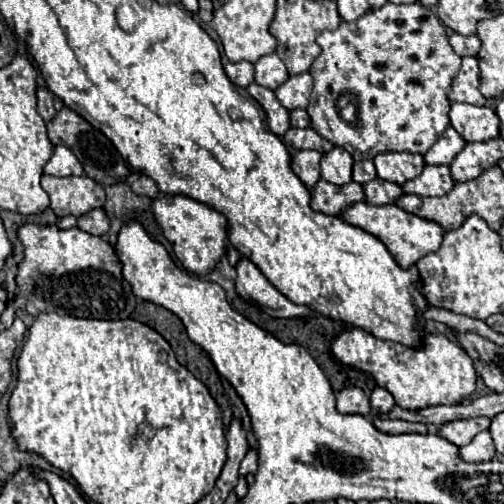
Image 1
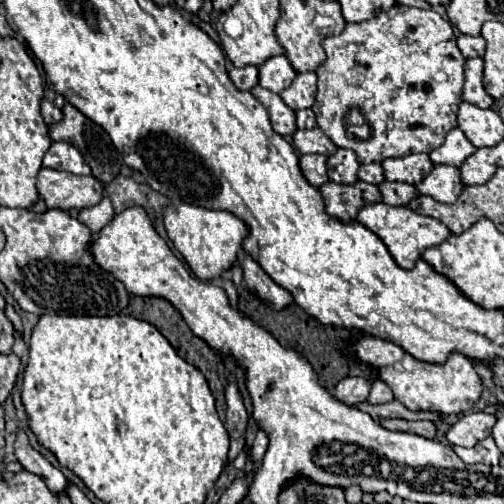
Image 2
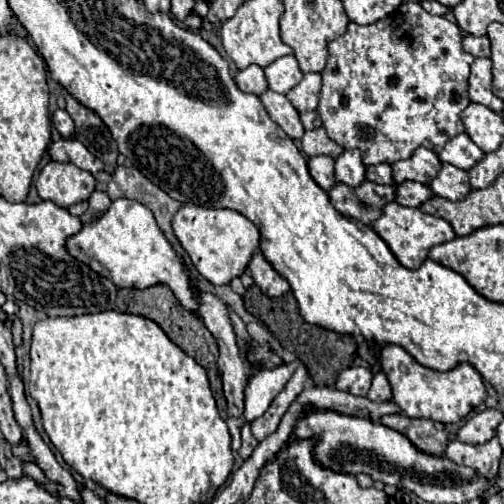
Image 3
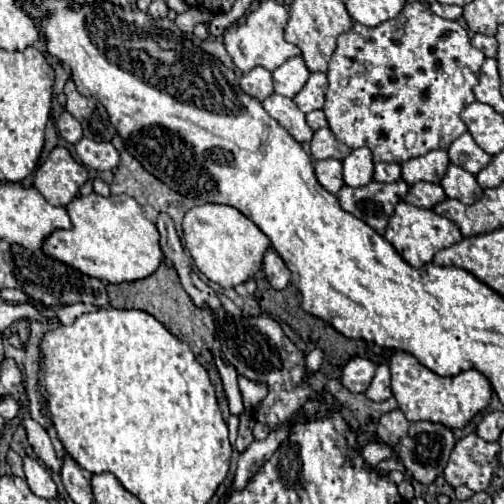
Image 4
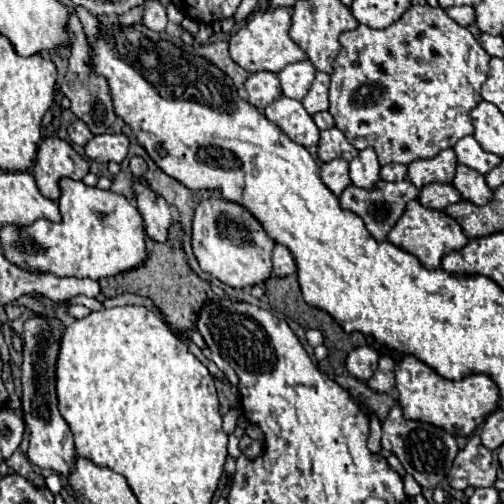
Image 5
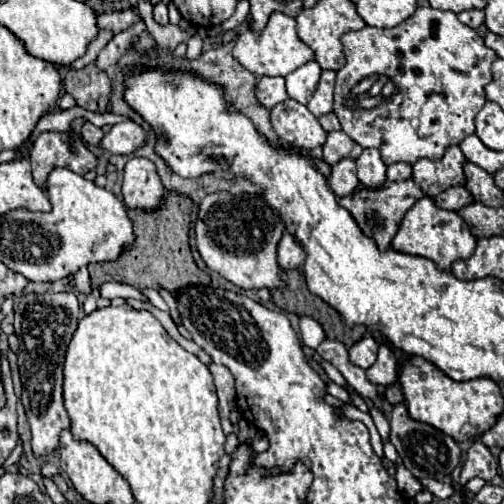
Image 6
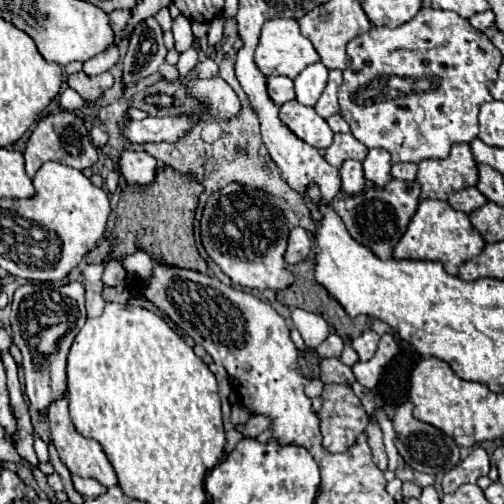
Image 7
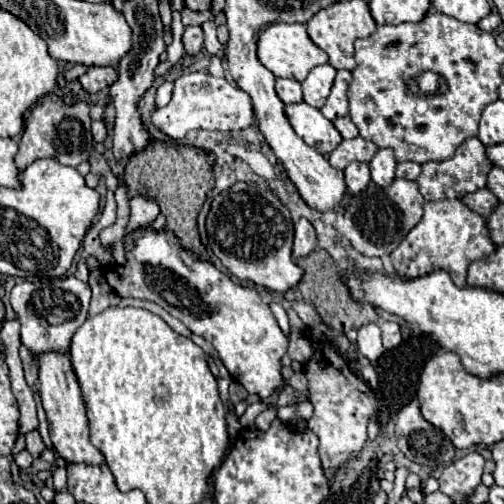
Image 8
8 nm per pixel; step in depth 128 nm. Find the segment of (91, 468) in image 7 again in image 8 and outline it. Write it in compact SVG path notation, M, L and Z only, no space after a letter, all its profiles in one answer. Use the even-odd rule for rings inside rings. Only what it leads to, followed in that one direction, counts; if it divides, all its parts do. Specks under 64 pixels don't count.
M54 352L42 354L40 358L40 398L42 406L48 416L50 426L50 438L56 448L56 452L68 462L68 464L92 464L92 466L104 466L102 452L92 446L88 440L88 418L84 410L82 392L78 386L78 380L72 372L72 364L68 354L60 356Z

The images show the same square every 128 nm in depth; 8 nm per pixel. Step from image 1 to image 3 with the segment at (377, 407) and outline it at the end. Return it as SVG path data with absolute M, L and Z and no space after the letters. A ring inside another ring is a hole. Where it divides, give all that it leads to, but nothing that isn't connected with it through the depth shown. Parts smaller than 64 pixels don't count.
M378 372L372 380L372 388L368 392L368 398L372 402L388 402L392 400L392 390L390 390L390 384L386 380L386 374L384 372Z

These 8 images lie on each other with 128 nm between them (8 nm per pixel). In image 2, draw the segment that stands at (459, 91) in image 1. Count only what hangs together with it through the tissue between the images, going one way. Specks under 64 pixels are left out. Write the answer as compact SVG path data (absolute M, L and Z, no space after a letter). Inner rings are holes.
M468 58L464 64L464 88L462 88L462 100L476 104L478 108L490 108L494 100L486 94L482 86L482 58Z

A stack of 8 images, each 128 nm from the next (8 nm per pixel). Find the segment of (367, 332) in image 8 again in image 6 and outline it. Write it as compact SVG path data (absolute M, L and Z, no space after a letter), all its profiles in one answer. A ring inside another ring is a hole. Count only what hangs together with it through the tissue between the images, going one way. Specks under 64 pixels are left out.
M366 336L350 348L350 362L354 366L360 366L362 370L368 370L376 362L376 354L378 354L376 340L372 336Z

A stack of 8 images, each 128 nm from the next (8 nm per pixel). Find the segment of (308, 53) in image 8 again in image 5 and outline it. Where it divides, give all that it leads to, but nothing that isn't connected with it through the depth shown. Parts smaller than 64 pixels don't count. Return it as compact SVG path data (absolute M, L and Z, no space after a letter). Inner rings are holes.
M264 8L256 10L232 36L230 36L230 56L246 72L280 72L286 64L306 60L306 52L300 50L288 36L290 30L290 10L288 8Z

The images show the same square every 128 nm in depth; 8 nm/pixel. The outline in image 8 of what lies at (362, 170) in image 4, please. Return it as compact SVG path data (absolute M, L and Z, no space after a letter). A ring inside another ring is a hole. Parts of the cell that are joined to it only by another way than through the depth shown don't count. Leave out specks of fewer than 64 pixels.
M380 148L376 152L376 156L370 160L370 176L372 180L380 186L380 188L388 188L394 180L394 168L396 168L396 160L394 160L394 152L390 148Z

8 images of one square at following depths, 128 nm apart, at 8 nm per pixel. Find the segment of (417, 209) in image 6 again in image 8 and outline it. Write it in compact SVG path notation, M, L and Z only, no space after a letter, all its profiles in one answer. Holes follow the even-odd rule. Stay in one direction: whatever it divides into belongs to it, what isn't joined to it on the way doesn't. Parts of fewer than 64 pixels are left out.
M460 198L454 200L434 200L426 202L424 216L420 222L406 234L400 246L390 254L394 270L400 276L416 278L424 276L432 270L448 270L456 286L466 286L466 268L474 260L482 260L490 256L496 246L490 242L486 222L480 214L472 212L468 206L462 204Z

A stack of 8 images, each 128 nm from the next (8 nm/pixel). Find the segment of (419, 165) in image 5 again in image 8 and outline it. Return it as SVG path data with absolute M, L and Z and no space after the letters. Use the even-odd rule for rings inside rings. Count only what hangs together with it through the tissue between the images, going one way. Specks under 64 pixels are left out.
M468 138L456 148L456 154L452 158L442 160L442 162L422 164L422 172L416 182L420 186L420 194L424 196L426 202L442 200L442 198L462 198L470 192L486 188L486 176L488 176L490 168L492 168L492 162L484 154L484 144L478 138Z

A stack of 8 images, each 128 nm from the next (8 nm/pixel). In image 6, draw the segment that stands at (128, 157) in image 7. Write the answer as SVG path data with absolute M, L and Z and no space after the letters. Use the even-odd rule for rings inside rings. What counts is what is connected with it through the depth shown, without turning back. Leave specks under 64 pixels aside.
M130 158L126 162L122 192L126 206L144 212L154 212L164 202L164 186L148 158Z

